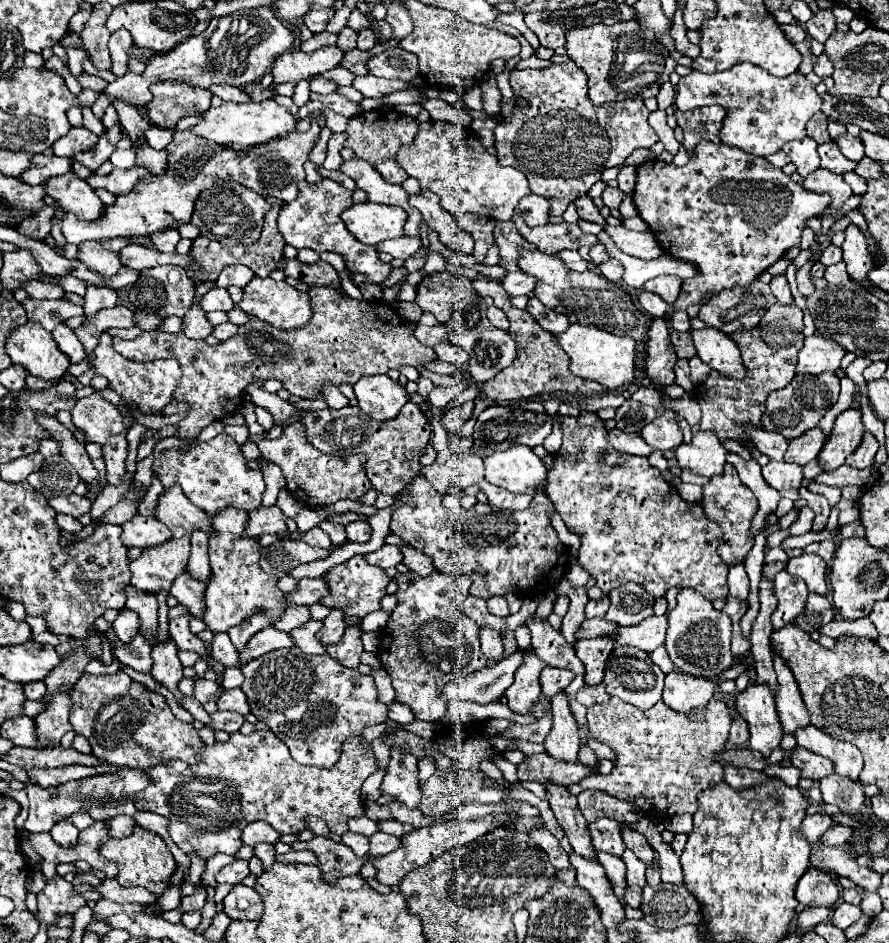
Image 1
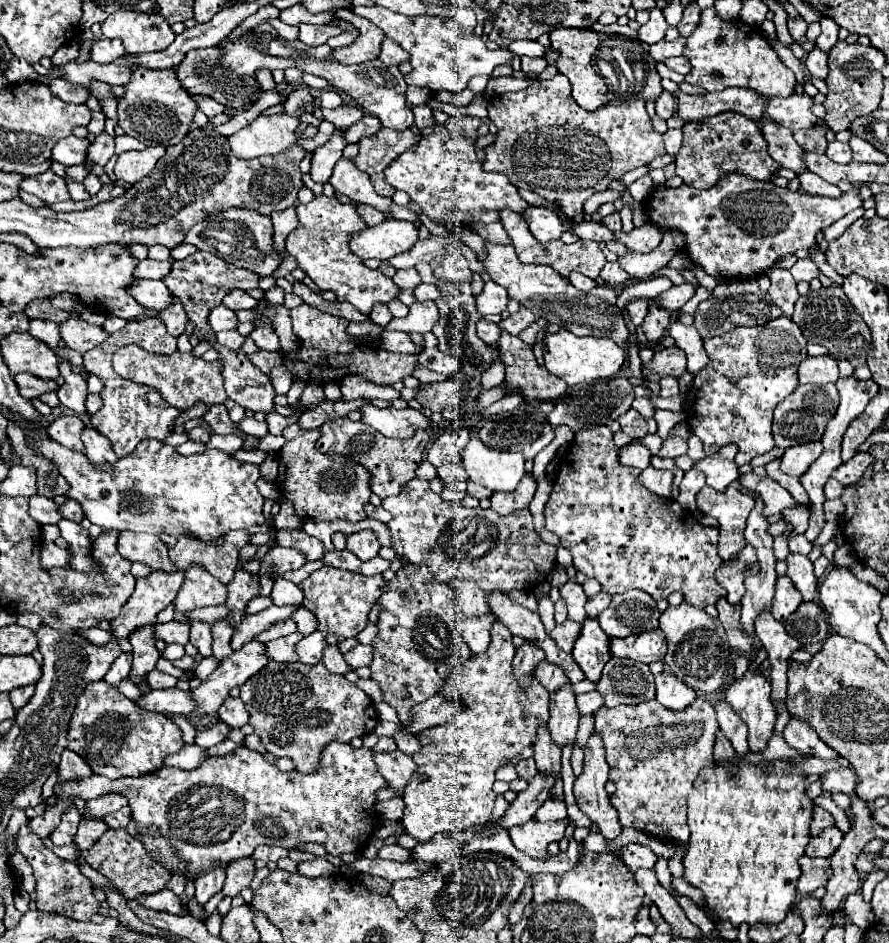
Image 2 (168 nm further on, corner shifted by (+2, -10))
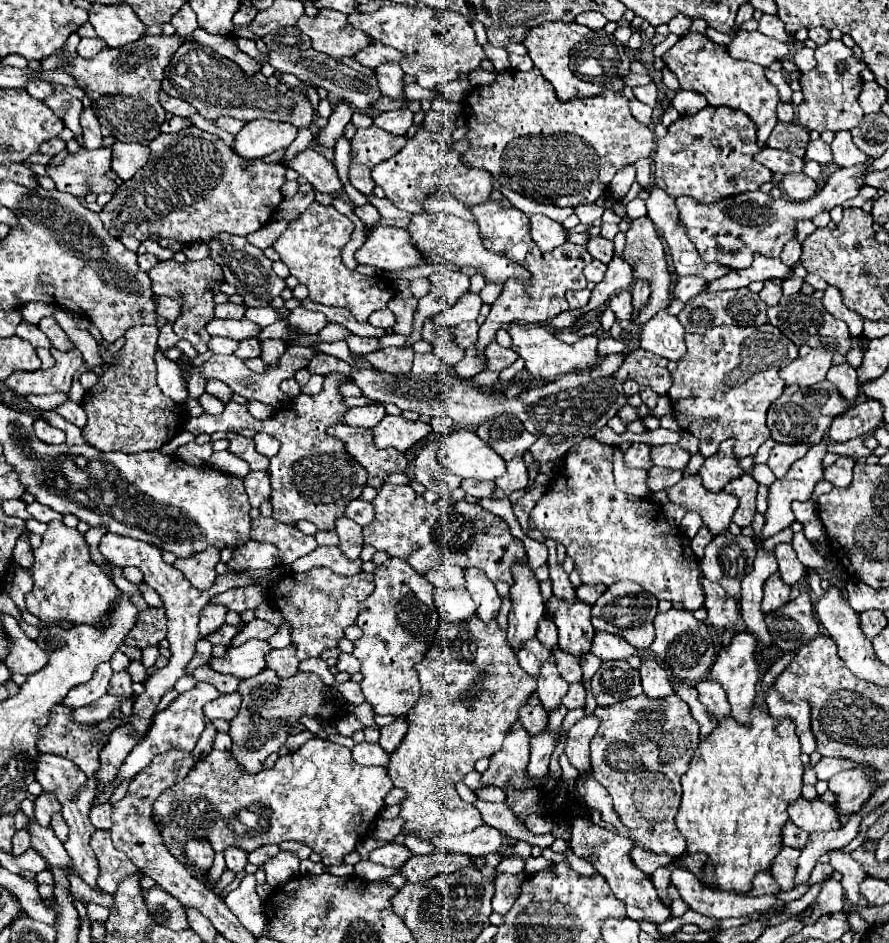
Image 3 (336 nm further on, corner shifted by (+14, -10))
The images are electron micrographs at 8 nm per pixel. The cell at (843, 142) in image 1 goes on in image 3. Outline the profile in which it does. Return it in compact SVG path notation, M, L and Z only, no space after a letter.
M818 138L818 140L812 140L808 144L806 158L816 160L818 164L832 164L832 150L830 150L830 146L822 138Z

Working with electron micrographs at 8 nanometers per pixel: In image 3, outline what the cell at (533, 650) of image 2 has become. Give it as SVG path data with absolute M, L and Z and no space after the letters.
M514 566L512 610L508 616L508 644L518 652L528 640L536 636L538 622L544 616L544 602L538 590L538 580L528 566Z

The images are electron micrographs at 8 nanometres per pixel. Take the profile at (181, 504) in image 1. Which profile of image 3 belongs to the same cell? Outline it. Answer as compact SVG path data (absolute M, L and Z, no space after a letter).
M214 546L194 554L190 558L176 558L174 566L184 574L184 578L198 590L208 590L216 578L216 564L220 562L220 550Z

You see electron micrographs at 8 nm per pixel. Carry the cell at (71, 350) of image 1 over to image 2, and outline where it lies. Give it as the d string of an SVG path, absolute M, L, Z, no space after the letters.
M68 362L60 364L60 374L64 376L64 384L58 390L60 404L76 414L86 414L86 406L84 406L84 400L88 394L86 380L80 374L74 374L72 366Z

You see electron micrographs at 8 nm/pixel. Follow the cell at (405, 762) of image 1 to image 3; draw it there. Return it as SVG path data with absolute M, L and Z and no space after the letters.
M370 742L356 744L352 750L352 758L358 764L378 764L378 766L390 764L390 754L380 744L370 744Z

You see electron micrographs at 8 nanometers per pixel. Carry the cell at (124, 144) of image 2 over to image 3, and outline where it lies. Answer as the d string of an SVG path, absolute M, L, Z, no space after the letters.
M102 146L98 150L80 150L74 156L68 156L60 166L46 166L48 176L56 182L60 192L68 192L72 196L86 196L88 186L96 194L114 192L118 186L114 180L102 180L110 170L110 146Z

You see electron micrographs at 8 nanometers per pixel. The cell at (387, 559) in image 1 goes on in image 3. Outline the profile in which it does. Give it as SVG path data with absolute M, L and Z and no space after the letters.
M338 546L334 548L316 548L312 554L296 560L290 570L292 572L308 572L316 566L326 566L330 570L334 570L336 574L342 574L342 576L354 576L358 572L362 572L362 560L348 560L342 550Z

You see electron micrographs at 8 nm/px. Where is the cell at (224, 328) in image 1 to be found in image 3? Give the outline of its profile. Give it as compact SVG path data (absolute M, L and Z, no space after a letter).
M212 336L210 342L208 342L208 348L214 352L214 354L234 354L238 342L232 340L232 338L224 338L224 336Z

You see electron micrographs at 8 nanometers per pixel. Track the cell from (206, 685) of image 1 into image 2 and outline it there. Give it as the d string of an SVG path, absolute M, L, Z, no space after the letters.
M168 688L168 690L150 690L142 694L136 704L144 710L158 712L158 714L188 714L194 710L194 700L190 698L190 690L178 690L178 688Z

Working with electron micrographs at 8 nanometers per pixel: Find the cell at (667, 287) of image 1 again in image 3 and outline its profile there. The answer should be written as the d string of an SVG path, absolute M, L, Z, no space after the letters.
M684 276L678 278L676 286L674 286L674 298L680 302L688 302L688 298L696 296L698 292L702 292L706 288L706 280L698 278L698 276Z

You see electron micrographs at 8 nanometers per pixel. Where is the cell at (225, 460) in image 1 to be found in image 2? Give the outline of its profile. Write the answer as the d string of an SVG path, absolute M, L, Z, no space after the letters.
M20 424L26 436L26 446L32 448L38 456L48 458L58 472L66 478L70 492L64 496L68 500L76 500L82 506L84 516L104 530L132 530L132 532L166 532L172 536L188 534L192 538L198 538L202 542L216 540L220 536L226 536L228 530L248 530L250 534L268 532L266 518L262 514L264 498L256 488L256 480L260 478L260 470L254 464L238 462L234 456L228 456L220 450L206 450L204 454L196 456L180 456L174 446L162 444L160 440L144 440L136 450L116 462L116 466L110 464L92 464L82 452L68 450L60 446L58 442L50 438L30 438L28 426Z

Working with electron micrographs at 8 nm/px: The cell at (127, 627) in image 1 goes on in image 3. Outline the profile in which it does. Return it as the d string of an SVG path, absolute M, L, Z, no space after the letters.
M110 662L100 664L100 666L94 670L94 676L92 676L86 684L80 684L80 686L76 686L76 688L72 688L72 690L68 692L68 696L64 698L62 704L70 706L70 708L80 708L80 706L88 706L88 704L96 702L98 698L102 698L102 696L106 694L110 676L112 676L112 666L110 666Z

